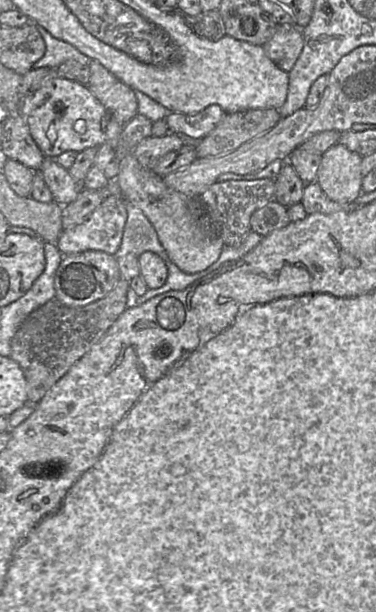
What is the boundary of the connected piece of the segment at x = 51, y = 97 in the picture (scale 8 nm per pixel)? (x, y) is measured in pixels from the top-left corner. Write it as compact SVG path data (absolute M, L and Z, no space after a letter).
M59 75L48 78L37 90L24 97L20 113L43 154L54 159L65 151L80 153L103 144L115 148L124 126L95 97L88 85Z

